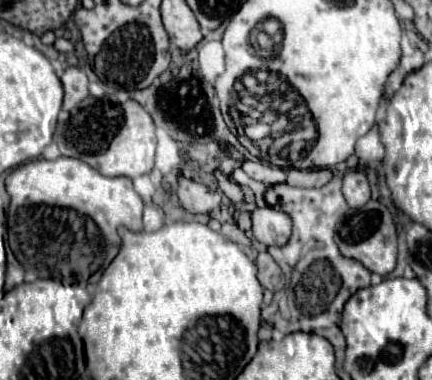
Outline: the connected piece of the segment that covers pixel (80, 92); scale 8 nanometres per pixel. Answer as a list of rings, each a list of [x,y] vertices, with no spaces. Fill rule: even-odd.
[[[76,66],[66,68],[60,80],[64,86],[64,106],[62,106],[64,110],[72,110],[76,104],[88,98],[88,78],[80,68]]]

